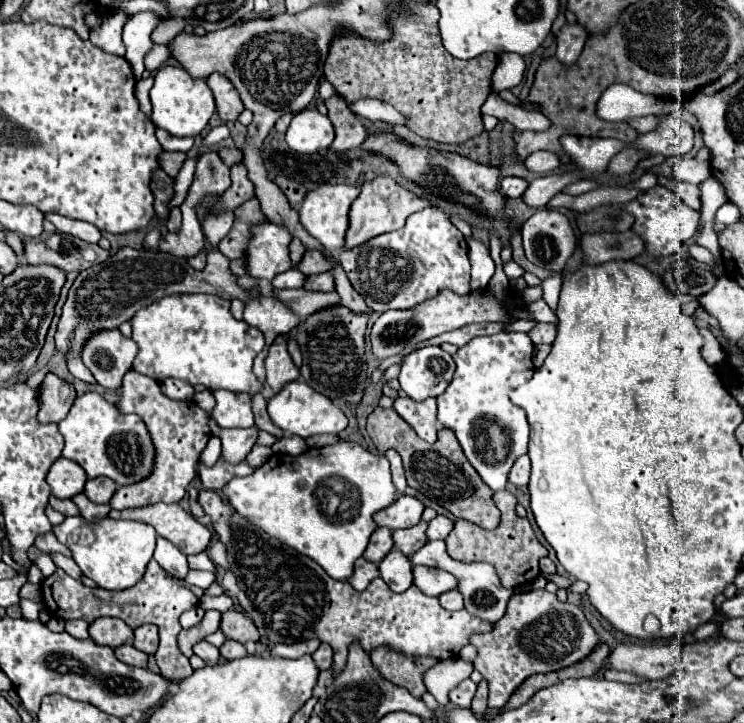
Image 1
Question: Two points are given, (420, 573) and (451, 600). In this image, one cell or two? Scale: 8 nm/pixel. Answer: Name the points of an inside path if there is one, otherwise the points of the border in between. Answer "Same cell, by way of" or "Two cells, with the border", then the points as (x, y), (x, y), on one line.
Two cells, with the border (438, 597), (441, 594), (447, 592), (447, 590), (457, 589)

